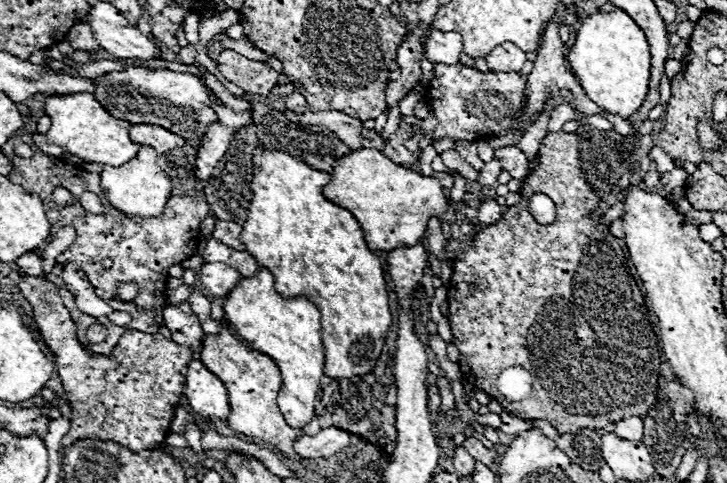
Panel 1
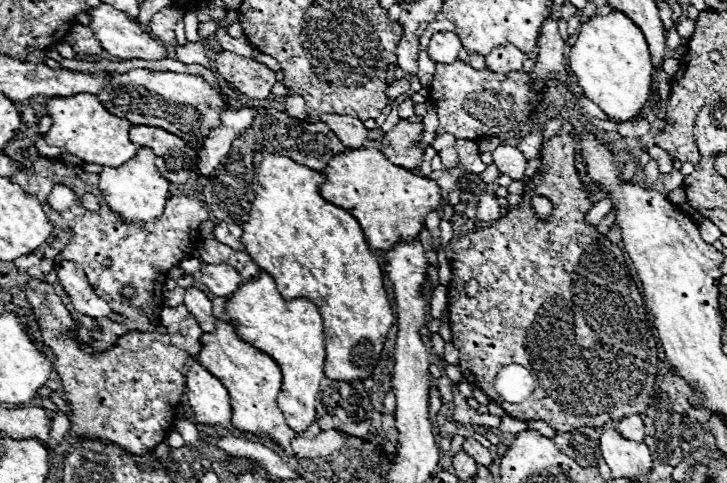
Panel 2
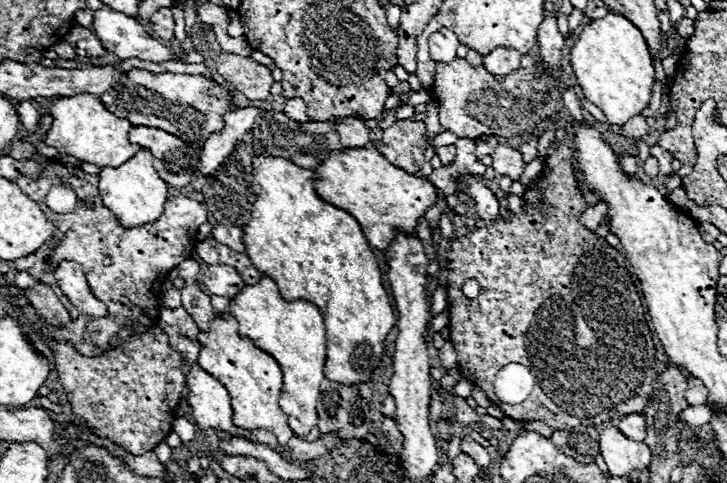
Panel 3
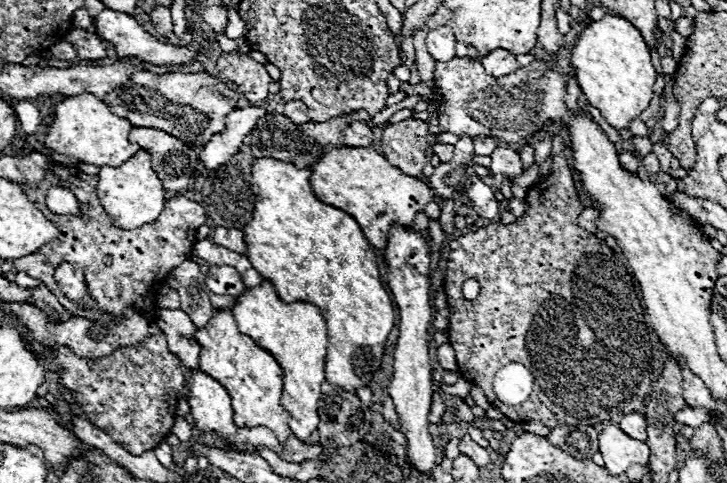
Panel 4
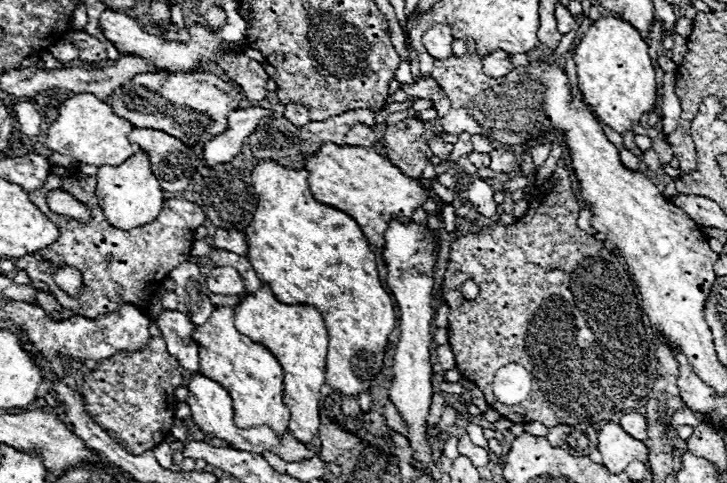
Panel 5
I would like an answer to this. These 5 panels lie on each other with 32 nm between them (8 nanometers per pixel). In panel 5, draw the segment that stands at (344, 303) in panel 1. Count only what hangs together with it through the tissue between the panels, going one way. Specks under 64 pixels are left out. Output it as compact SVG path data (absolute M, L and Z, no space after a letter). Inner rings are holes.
M262 160L254 166L254 192L258 206L254 220L246 228L246 242L250 244L248 260L254 264L260 280L270 284L274 296L284 304L310 304L316 306L328 328L328 358L326 358L326 384L342 390L348 396L358 396L360 390L370 388L370 382L382 368L384 350L390 332L394 330L394 304L382 288L376 256L370 250L366 236L352 216L332 206L320 204L308 186L306 170L294 170L274 160Z

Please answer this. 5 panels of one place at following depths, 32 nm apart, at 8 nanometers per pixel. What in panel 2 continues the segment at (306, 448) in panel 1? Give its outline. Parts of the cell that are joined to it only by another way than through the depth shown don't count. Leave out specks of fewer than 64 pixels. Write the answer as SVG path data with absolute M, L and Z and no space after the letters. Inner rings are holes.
M330 428L330 430L322 430L316 438L298 436L296 440L292 440L292 450L296 458L302 458L302 460L324 458L338 452L342 446L346 446L346 440L348 440L346 434Z

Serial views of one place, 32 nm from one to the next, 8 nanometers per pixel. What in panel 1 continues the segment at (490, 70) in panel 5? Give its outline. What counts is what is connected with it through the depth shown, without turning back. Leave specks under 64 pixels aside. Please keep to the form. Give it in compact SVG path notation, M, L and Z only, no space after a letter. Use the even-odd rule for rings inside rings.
M502 44L486 54L486 62L492 72L520 72L526 62L526 52L514 44Z

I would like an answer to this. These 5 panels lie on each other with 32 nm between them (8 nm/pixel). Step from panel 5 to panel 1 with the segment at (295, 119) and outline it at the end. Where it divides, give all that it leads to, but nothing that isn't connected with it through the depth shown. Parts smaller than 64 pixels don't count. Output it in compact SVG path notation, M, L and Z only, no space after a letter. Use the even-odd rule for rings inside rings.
M292 92L286 96L286 108L296 114L304 114L306 112L306 98L300 92Z

